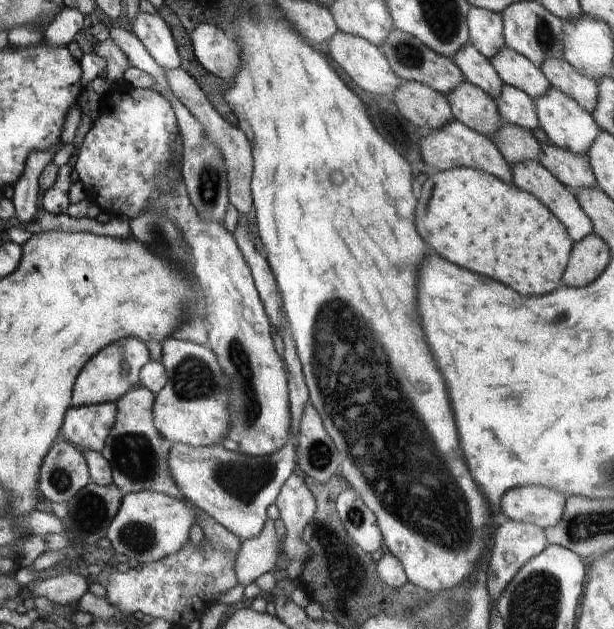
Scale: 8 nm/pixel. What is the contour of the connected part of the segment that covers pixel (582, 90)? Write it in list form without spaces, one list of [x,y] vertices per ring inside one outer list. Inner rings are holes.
[[[547,59],[539,67],[555,89],[574,99],[591,114],[597,105],[597,82],[575,71],[564,59]]]

